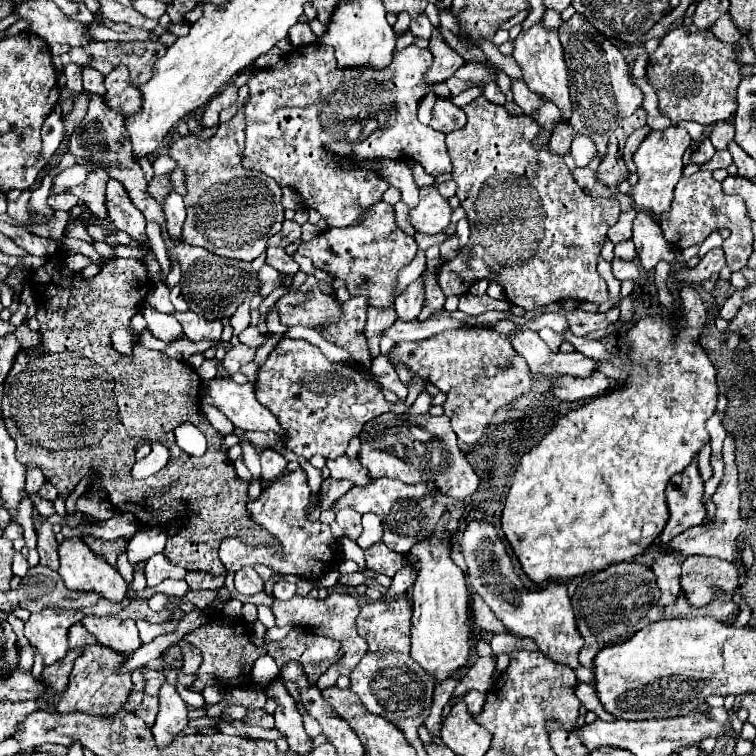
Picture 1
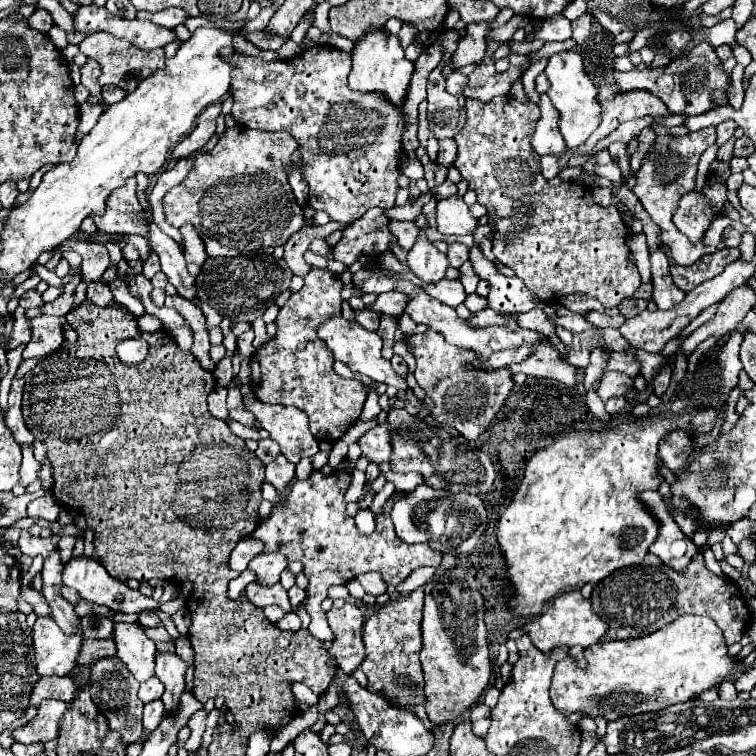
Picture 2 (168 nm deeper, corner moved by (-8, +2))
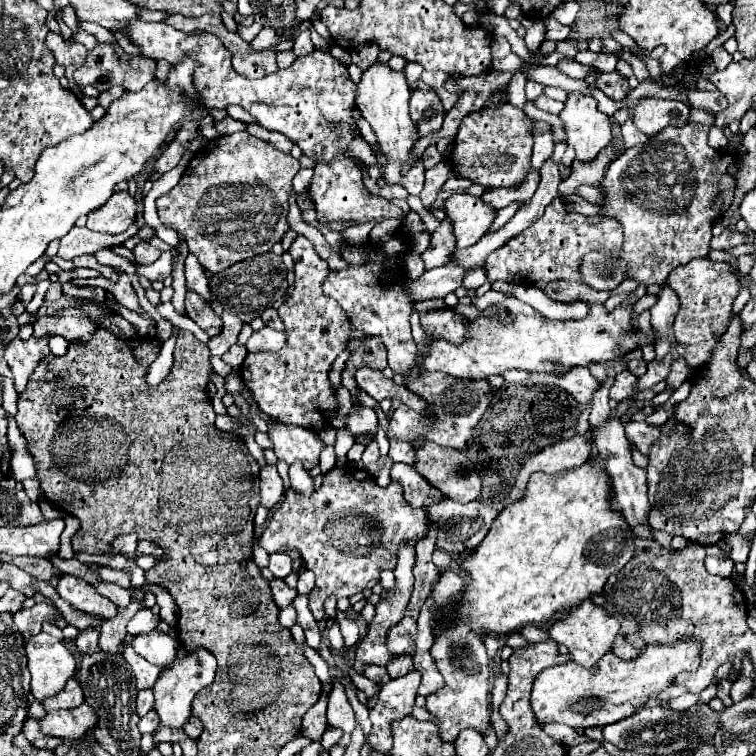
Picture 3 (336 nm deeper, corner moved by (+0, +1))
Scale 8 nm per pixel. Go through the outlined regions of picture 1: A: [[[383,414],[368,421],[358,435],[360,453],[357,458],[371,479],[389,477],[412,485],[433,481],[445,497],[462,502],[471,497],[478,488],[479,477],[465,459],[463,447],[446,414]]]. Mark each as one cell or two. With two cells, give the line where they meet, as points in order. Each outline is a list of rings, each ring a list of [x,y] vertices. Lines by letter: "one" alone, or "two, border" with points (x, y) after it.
A: one

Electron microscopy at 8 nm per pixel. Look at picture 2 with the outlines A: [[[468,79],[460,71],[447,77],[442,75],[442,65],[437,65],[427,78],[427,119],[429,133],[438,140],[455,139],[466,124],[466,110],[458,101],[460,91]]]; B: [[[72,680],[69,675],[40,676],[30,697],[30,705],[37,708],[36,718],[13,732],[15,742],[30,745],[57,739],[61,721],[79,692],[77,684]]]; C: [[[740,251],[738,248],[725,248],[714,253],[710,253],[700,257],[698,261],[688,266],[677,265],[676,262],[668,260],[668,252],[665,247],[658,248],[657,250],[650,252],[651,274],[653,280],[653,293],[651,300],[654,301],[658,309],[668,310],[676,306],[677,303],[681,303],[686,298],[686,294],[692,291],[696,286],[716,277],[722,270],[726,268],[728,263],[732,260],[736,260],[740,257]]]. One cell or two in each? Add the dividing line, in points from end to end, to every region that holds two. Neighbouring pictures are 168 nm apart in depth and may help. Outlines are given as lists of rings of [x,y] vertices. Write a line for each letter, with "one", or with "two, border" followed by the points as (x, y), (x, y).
A: two, border (445, 77), (445, 90), (457, 97)
B: two, border (68, 704), (63, 700), (49, 698), (36, 707)
C: two, border (669, 264), (668, 270), (673, 282), (686, 293)

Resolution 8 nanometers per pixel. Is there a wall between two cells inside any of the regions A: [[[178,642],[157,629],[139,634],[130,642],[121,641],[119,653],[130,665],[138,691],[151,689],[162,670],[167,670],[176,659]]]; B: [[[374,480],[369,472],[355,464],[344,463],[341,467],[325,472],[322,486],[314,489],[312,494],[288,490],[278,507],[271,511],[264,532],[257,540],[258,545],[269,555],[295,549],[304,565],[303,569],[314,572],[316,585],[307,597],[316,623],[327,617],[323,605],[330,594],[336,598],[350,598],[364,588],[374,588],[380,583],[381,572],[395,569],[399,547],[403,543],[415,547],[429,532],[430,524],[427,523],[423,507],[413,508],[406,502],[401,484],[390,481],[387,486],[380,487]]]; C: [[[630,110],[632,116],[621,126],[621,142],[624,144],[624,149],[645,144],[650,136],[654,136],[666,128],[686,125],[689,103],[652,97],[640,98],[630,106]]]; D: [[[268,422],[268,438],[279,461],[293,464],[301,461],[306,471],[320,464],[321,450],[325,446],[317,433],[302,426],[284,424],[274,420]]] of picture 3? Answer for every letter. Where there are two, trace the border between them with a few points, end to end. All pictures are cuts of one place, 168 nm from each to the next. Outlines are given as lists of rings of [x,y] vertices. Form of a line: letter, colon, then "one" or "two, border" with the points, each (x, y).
A: two, border (131, 643), (137, 653), (162, 669)
B: one
C: two, border (632, 116), (634, 124), (649, 136)
D: one

